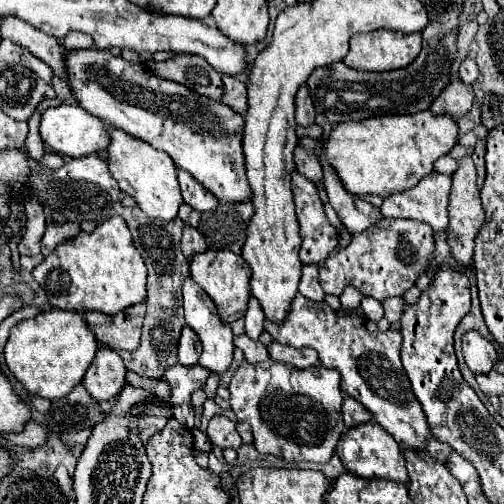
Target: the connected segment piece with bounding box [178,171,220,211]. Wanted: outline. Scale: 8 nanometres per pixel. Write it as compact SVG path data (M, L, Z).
M178 171L178 183L180 183L184 203L194 207L196 211L212 211L218 207L220 201L204 185L200 185L190 173Z

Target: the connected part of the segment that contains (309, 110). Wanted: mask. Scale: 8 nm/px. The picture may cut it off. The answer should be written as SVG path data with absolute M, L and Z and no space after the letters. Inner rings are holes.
M302 85L302 89L296 95L296 123L306 129L314 123L314 115L316 113L314 113L314 105L308 97L308 87Z

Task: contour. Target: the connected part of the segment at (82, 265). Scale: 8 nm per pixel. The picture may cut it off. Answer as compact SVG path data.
M122 217L104 221L92 233L80 231L76 237L62 241L52 255L34 267L32 277L56 301L56 307L68 311L96 309L112 315L146 299L146 265Z

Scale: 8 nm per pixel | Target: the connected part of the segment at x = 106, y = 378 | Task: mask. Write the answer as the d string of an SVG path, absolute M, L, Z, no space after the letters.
M100 347L90 363L82 385L96 401L114 399L126 383L126 367L114 349Z

